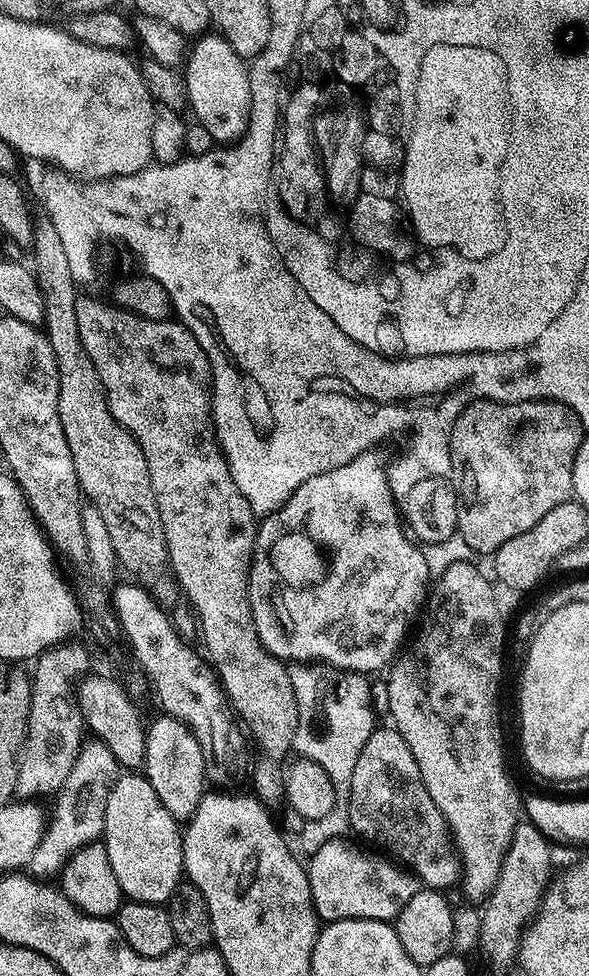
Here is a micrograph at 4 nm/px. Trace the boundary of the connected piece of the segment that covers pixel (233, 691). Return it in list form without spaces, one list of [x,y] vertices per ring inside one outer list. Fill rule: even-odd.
[[[84,294],[77,295],[76,309],[78,310],[78,334],[82,334],[82,346],[86,346],[86,354],[90,354],[94,367],[98,369],[98,378],[102,378],[102,386],[108,395],[110,410],[116,421],[138,442],[138,446],[142,446],[142,454],[146,454],[146,462],[150,466],[150,482],[154,486],[154,498],[158,502],[158,514],[162,518],[162,530],[166,534],[168,563],[172,565],[172,574],[176,578],[183,599],[185,596],[189,600],[185,601],[195,611],[199,635],[201,637],[204,635],[205,650],[203,649],[203,651],[206,653],[206,659],[214,669],[231,707],[233,704],[237,712],[246,720],[247,726],[252,730],[253,736],[260,743],[265,754],[272,760],[280,760],[287,752],[293,751],[294,734],[298,730],[298,698],[294,698],[294,682],[290,682],[289,665],[266,650],[256,629],[256,617],[250,610],[248,575],[256,548],[258,517],[253,512],[250,502],[246,502],[242,490],[238,490],[238,486],[234,486],[234,478],[228,469],[224,451],[216,441],[216,427],[212,424],[212,402],[210,399],[212,368],[208,365],[206,350],[200,345],[198,338],[194,338],[194,334],[188,327],[172,318],[147,320],[141,316],[135,316],[133,312],[121,312],[119,308],[111,306],[109,303],[102,304],[98,300],[91,300]]]

